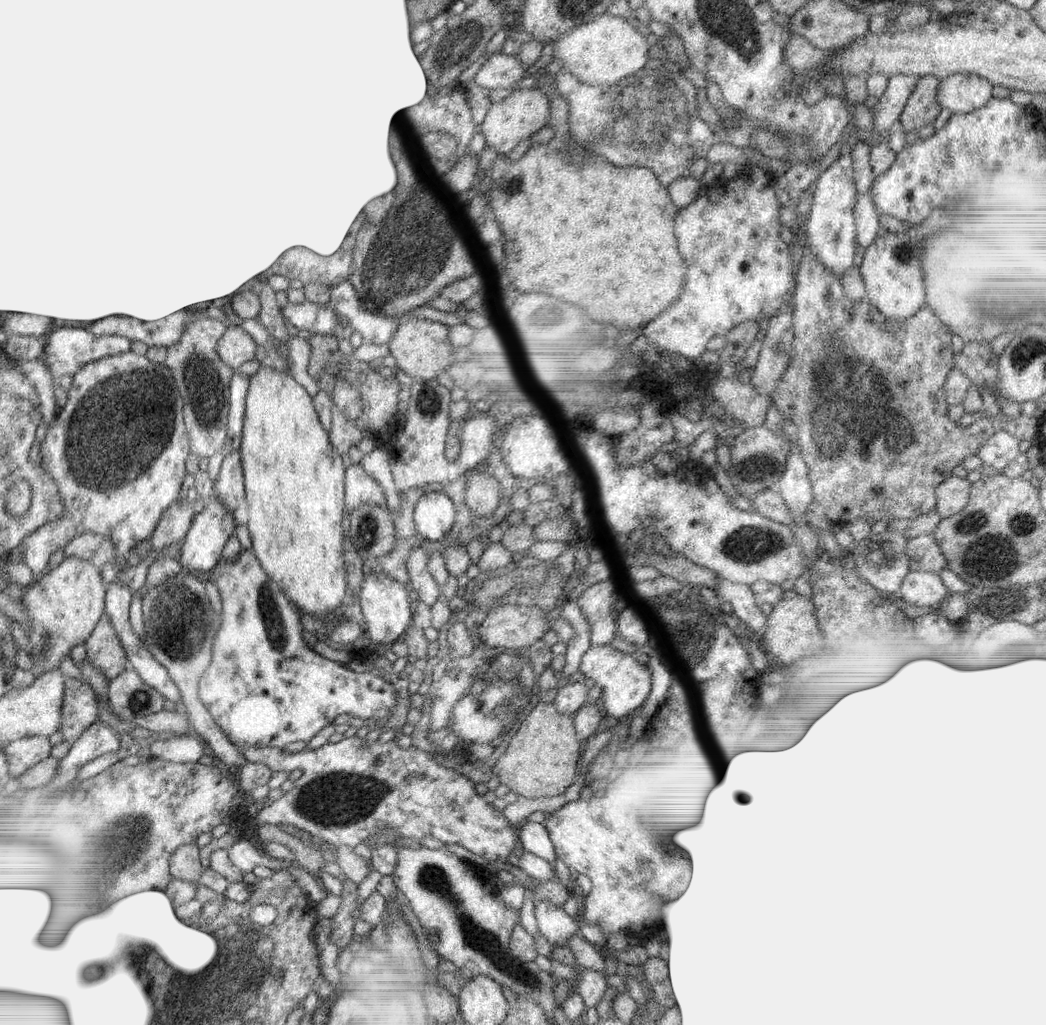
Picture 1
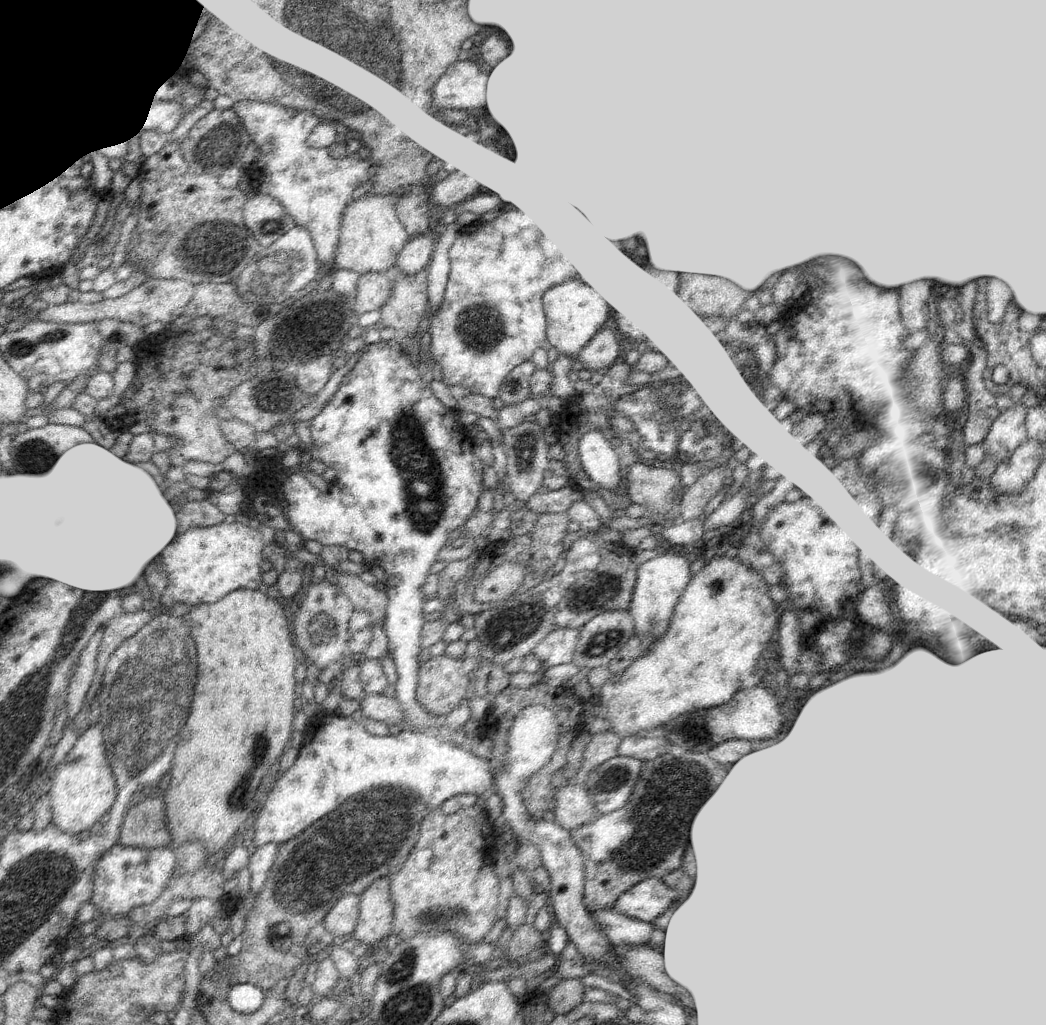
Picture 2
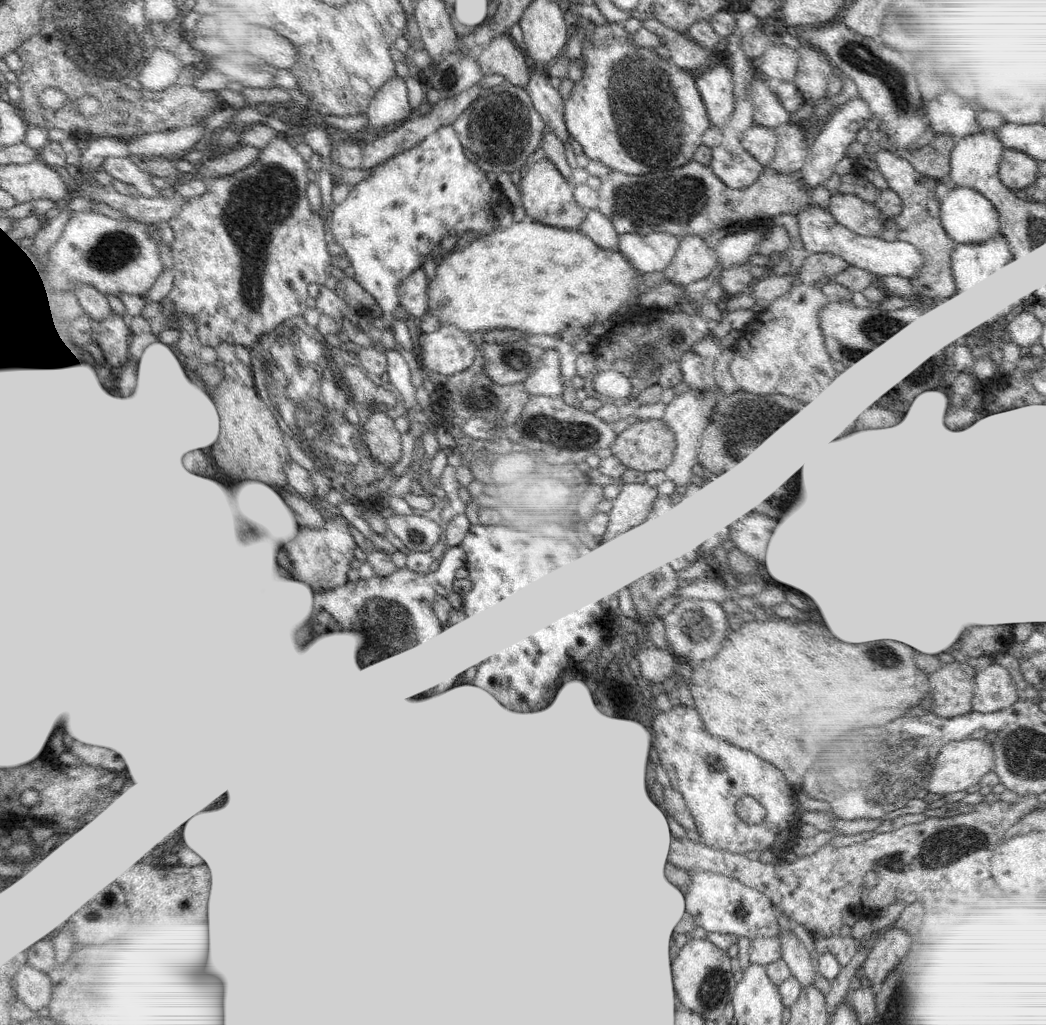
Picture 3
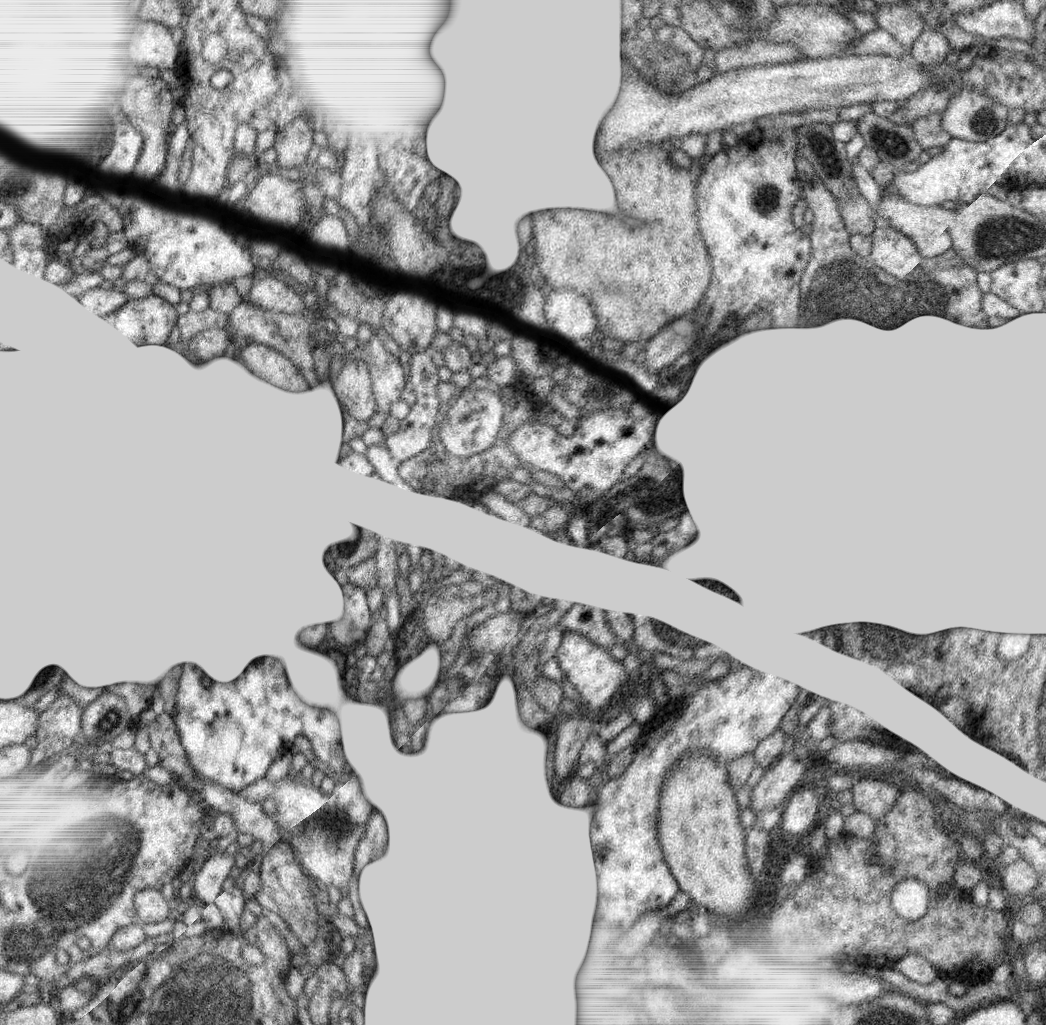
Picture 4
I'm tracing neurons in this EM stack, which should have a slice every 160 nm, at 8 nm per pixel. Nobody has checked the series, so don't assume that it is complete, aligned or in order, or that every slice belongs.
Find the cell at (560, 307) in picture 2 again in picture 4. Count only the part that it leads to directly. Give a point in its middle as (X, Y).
(599, 679)

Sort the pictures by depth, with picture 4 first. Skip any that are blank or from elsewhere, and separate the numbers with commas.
4, 1, 3, 2

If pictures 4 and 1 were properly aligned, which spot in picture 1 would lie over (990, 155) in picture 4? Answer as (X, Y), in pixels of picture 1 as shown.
(978, 130)

